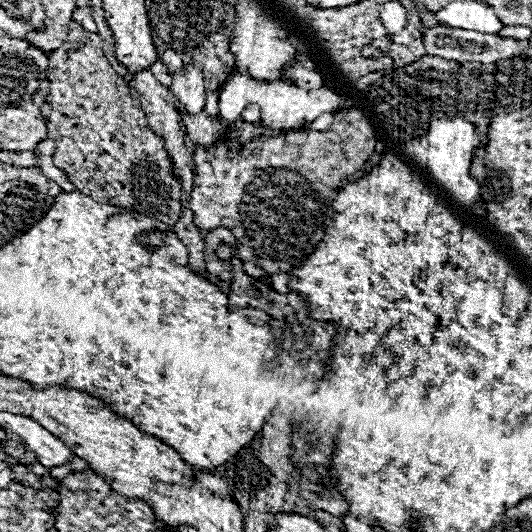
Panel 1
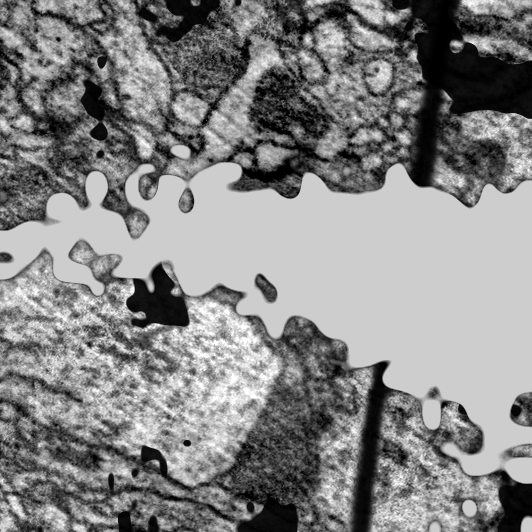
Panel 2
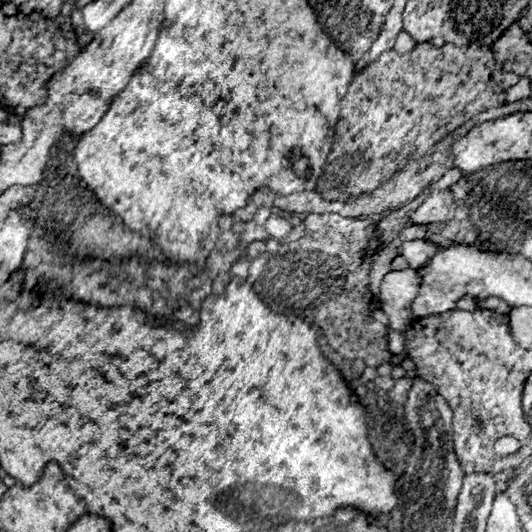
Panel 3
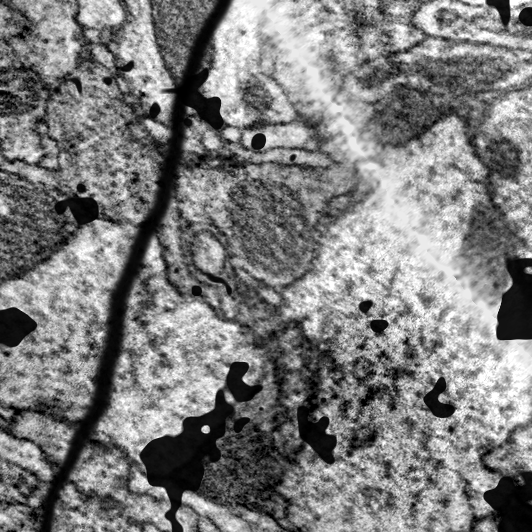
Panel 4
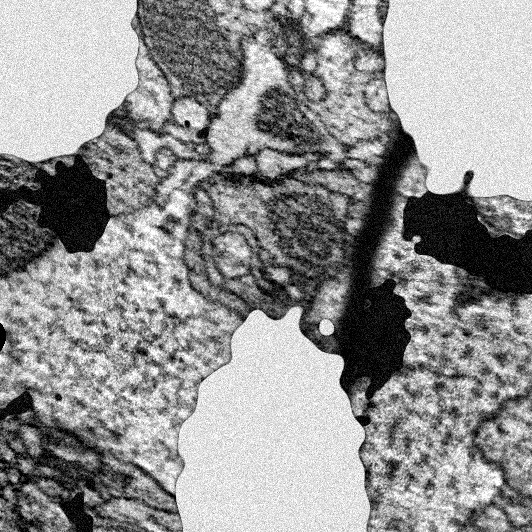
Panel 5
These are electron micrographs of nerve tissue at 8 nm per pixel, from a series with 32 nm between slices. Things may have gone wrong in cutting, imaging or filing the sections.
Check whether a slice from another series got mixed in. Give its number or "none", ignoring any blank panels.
none

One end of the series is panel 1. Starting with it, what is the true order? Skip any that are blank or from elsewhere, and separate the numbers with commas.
1, 3, 4, 5, 2

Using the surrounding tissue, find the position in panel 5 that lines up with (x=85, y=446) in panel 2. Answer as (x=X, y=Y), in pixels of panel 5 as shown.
(x=85, y=448)

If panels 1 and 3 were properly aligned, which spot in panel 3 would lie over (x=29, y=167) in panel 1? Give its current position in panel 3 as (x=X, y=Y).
(x=384, y=24)

